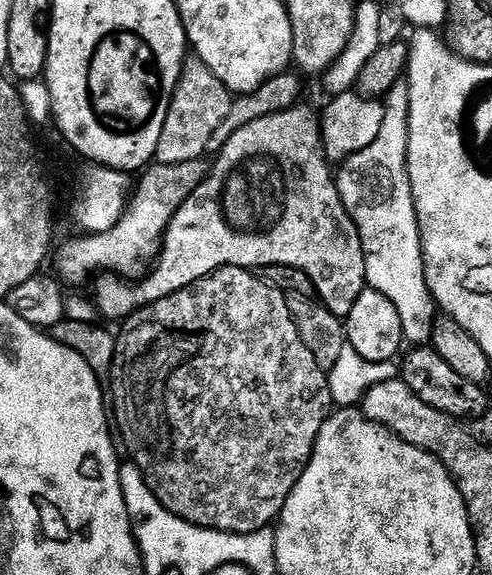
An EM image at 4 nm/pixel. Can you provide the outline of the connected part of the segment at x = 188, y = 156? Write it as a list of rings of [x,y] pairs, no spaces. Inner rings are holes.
[[[183,61],[178,85],[170,96],[168,115],[164,119],[164,131],[160,131],[160,143],[154,152],[154,161],[159,165],[179,165],[205,158],[208,139],[227,118],[231,102],[230,90],[220,83],[220,79],[216,79],[216,75],[212,75],[203,61]]]

